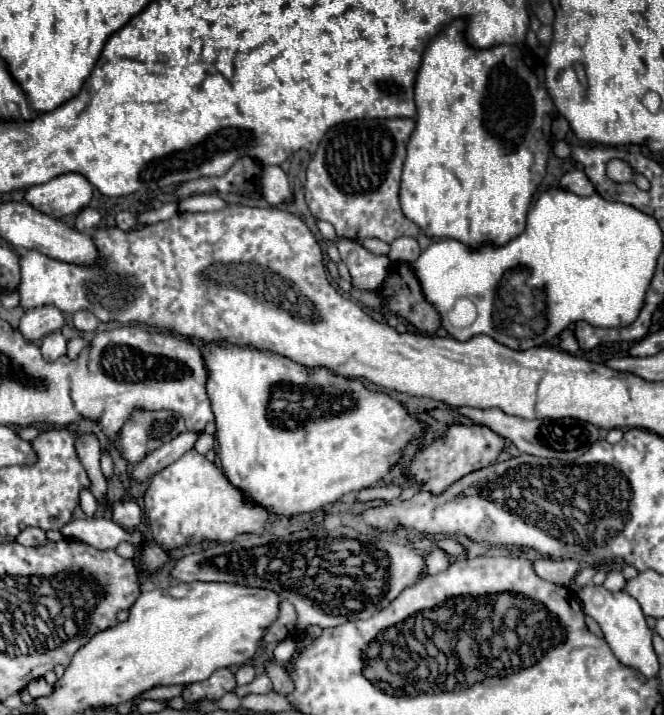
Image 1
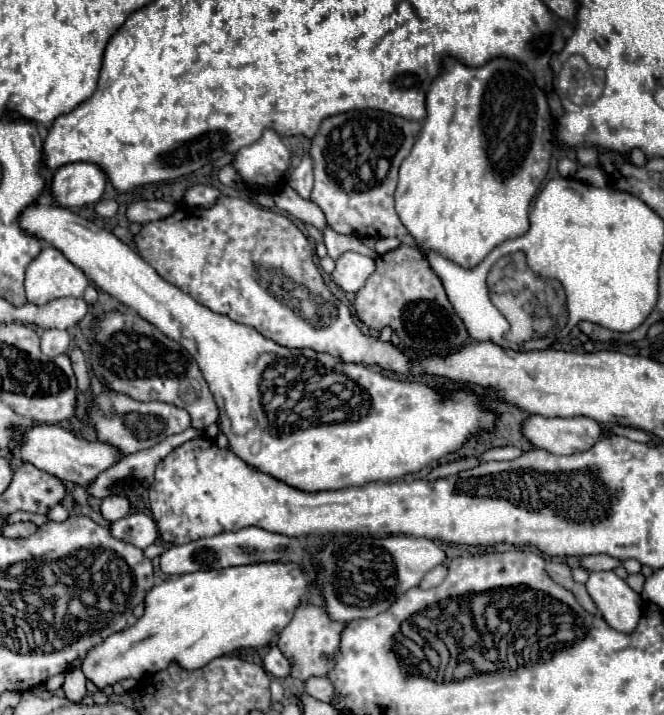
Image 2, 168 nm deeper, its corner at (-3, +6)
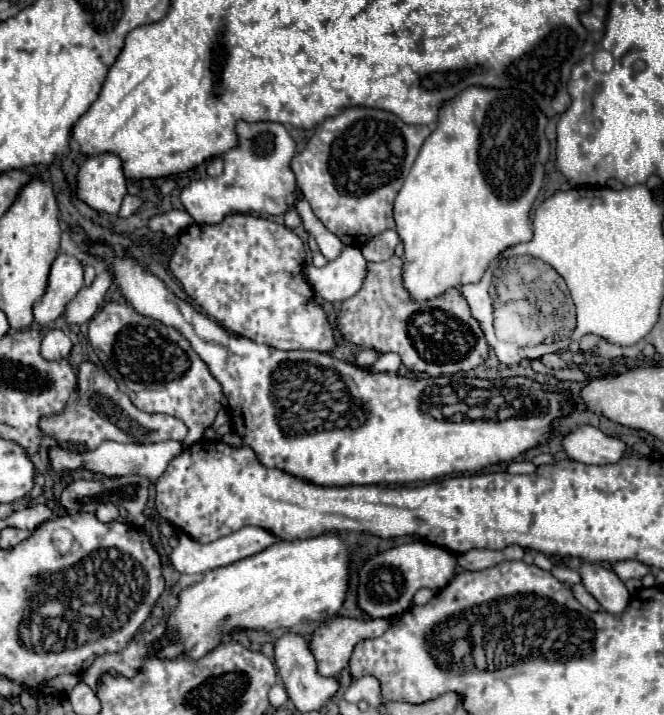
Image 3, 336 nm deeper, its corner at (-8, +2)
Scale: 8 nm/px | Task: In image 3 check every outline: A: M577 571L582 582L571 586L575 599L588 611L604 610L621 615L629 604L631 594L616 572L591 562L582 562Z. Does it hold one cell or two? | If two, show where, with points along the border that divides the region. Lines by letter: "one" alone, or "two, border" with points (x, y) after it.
A: two, border (581, 583), (585, 590), (600, 605), (601, 609)

